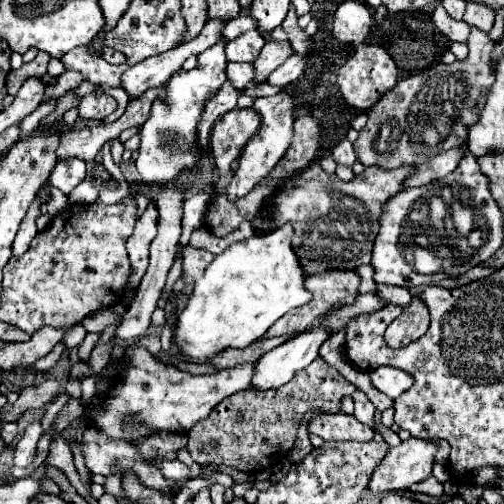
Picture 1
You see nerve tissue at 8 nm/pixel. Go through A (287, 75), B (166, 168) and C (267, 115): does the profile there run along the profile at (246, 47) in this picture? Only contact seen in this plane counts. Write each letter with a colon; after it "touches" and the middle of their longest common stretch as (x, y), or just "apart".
A: apart
B: touches (234, 39)
C: apart

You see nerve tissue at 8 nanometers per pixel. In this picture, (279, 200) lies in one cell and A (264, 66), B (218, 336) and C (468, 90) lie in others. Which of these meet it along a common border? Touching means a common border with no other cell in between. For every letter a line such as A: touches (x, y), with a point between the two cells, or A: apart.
A: apart
B: touches (292, 247)
C: touches (391, 168)

